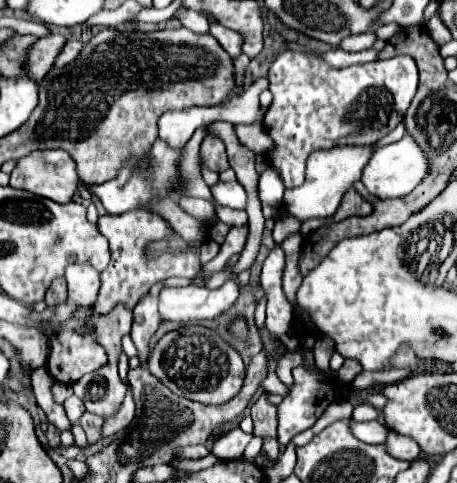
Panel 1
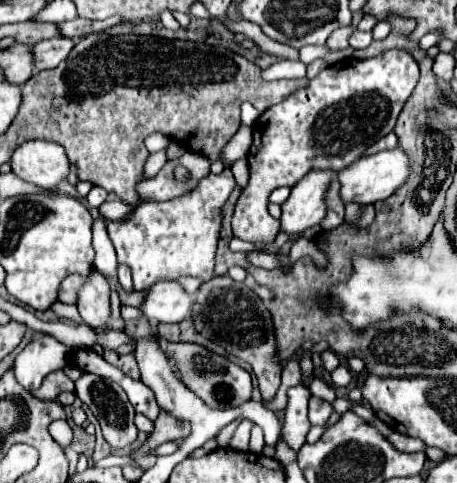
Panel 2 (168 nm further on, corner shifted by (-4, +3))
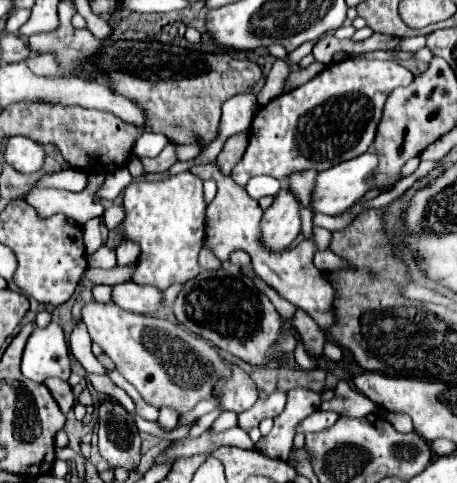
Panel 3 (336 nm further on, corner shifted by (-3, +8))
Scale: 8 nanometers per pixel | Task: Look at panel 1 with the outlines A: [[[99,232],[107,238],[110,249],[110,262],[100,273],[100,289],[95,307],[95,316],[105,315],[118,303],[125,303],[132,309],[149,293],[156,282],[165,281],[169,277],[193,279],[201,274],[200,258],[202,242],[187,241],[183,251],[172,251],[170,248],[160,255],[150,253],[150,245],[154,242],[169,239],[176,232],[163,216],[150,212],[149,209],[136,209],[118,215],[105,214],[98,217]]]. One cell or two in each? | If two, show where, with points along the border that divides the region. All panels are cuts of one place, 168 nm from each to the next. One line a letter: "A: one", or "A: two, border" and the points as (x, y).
A: one

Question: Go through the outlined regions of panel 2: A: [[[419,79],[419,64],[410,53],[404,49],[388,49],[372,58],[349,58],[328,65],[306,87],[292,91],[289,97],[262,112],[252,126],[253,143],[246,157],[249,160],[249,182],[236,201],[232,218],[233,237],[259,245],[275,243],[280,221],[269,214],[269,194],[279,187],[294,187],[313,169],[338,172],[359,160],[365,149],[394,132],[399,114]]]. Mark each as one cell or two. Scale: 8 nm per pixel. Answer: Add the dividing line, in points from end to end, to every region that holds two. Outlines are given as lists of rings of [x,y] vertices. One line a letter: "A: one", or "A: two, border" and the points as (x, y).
A: one

